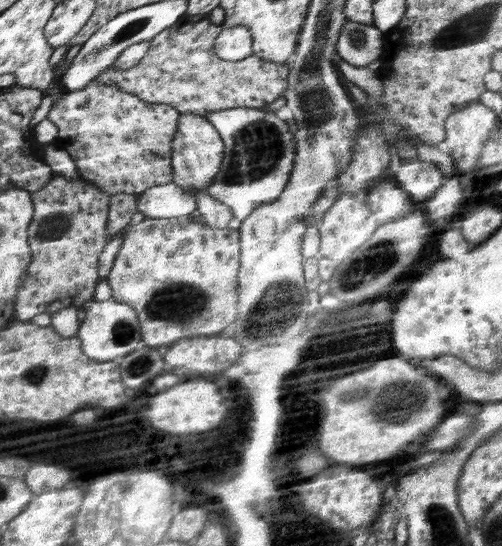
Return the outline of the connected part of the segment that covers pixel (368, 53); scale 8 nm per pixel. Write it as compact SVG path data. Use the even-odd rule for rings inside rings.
M346 21L339 32L339 58L358 68L381 59L386 47L386 32L369 24Z

